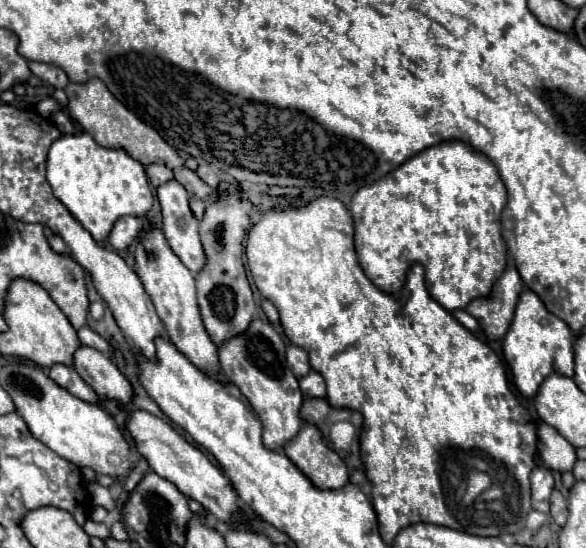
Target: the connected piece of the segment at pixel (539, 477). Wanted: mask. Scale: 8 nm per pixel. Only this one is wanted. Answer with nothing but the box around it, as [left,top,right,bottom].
[530,466,554,512]

